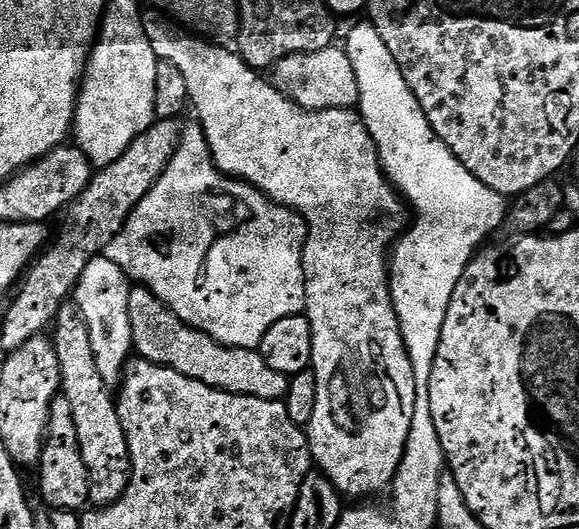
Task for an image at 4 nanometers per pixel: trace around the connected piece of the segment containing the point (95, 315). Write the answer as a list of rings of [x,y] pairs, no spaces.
[[[104,256],[91,260],[91,264],[83,268],[83,276],[77,282],[75,301],[89,329],[99,372],[113,384],[122,381],[123,371],[130,361],[129,354],[134,353],[129,328],[130,289],[131,280],[121,271],[119,264]]]

